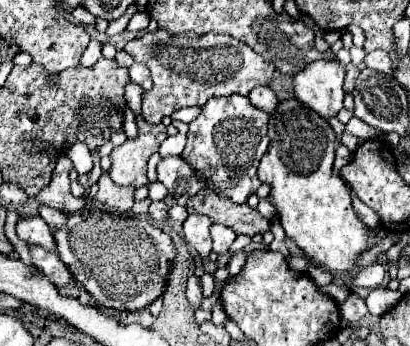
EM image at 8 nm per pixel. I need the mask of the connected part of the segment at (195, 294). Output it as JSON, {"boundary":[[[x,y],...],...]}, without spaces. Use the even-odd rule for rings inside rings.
{"boundary":[[[196,275],[188,277],[188,291],[186,291],[186,297],[188,301],[192,303],[194,309],[200,307],[200,301],[202,301],[202,285],[200,285],[200,279]]]}

